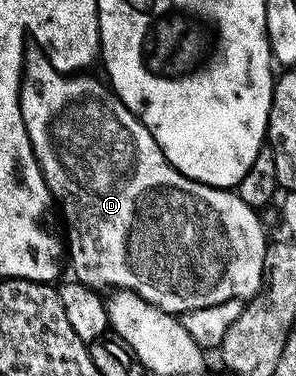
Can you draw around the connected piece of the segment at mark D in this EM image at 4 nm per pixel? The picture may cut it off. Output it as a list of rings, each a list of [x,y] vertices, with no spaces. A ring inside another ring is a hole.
[[[38,48],[27,49],[26,61],[22,63],[22,91],[20,92],[20,112],[24,116],[24,128],[28,132],[28,140],[32,144],[32,152],[40,164],[40,172],[48,184],[53,201],[62,209],[66,222],[70,225],[70,242],[68,238],[68,266],[74,269],[73,277],[85,286],[103,288],[110,286],[114,290],[131,290],[139,294],[144,301],[158,306],[164,312],[175,316],[186,314],[196,308],[208,308],[212,304],[224,304],[224,300],[240,298],[249,300],[262,289],[262,273],[264,272],[264,256],[268,245],[266,230],[262,227],[259,211],[252,209],[233,190],[217,190],[214,186],[205,186],[180,171],[166,159],[158,148],[152,132],[144,128],[144,124],[126,106],[118,100],[117,94],[109,89],[101,77],[86,78],[82,72],[63,72],[57,70],[46,59],[45,53]]]

